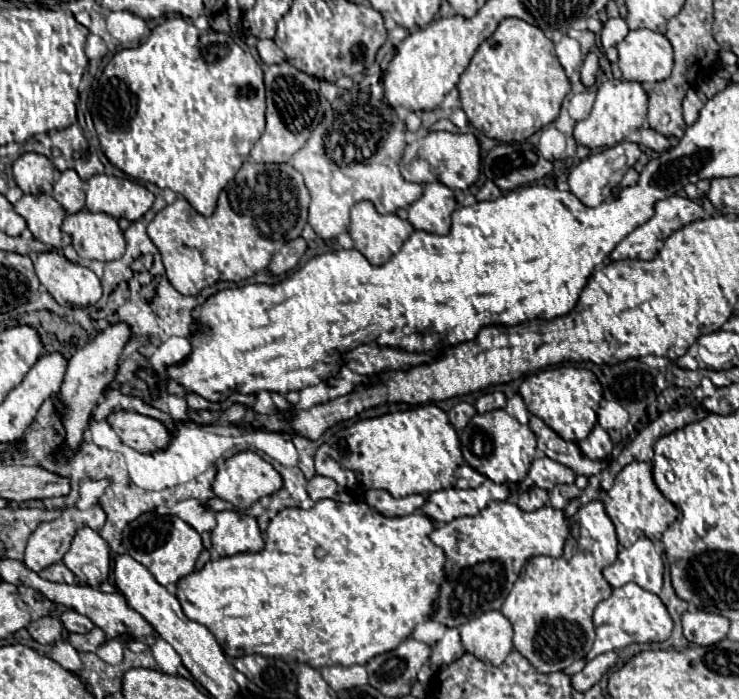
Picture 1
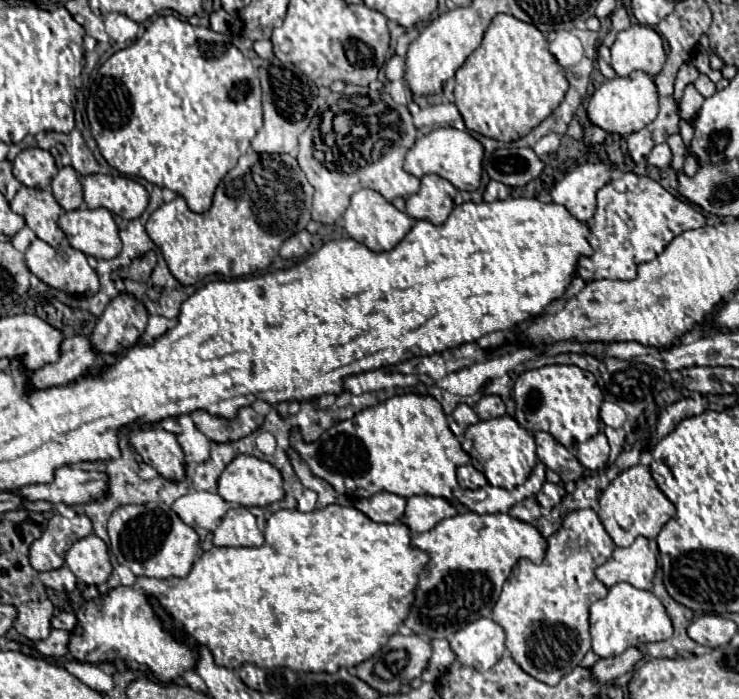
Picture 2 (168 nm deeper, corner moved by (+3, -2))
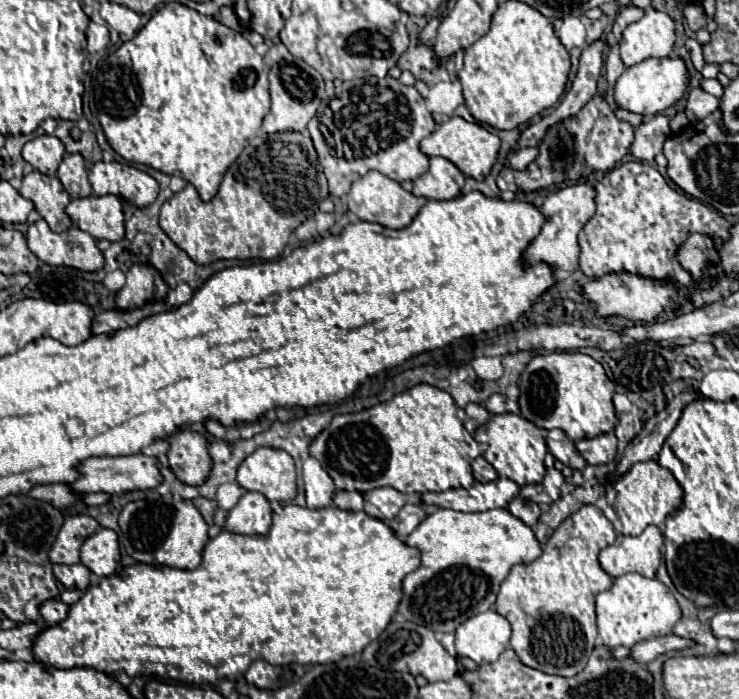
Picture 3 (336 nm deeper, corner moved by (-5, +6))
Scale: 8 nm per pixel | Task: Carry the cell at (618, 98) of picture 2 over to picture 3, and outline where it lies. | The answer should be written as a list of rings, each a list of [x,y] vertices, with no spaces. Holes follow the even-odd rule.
[[[661,57],[661,59],[645,59],[633,67],[629,67],[615,85],[615,101],[619,107],[629,109],[633,113],[641,113],[645,117],[655,115],[673,103],[677,103],[689,87],[689,73],[685,61],[681,57]]]

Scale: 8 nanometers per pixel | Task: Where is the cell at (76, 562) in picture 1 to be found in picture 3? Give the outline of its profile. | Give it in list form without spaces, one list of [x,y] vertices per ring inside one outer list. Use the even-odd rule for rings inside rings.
[[[99,529],[85,539],[81,547],[81,563],[89,567],[95,575],[107,577],[113,575],[119,563],[119,541],[117,533],[111,529]]]

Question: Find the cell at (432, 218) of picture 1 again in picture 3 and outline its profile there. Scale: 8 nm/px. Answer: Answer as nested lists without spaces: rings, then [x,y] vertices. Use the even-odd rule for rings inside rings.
[[[431,157],[431,167],[425,175],[413,181],[413,193],[427,199],[455,199],[465,183],[463,173],[445,157]]]

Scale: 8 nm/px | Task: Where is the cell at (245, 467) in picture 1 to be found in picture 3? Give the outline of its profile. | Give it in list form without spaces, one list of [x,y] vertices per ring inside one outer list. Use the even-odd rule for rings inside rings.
[[[259,447],[237,471],[237,483],[247,491],[259,491],[269,501],[291,501],[297,495],[295,463],[281,449]]]

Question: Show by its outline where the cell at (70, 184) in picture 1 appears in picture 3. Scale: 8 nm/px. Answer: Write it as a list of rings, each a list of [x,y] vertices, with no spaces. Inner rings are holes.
[[[67,153],[59,165],[57,171],[59,181],[63,183],[65,191],[77,199],[77,197],[89,197],[91,195],[91,183],[87,179],[85,159],[79,153]]]

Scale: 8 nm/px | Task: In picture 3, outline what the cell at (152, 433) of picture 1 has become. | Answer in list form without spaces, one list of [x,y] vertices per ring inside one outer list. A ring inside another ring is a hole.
[[[183,429],[169,439],[169,467],[185,485],[199,485],[211,471],[211,457],[207,451],[207,437]]]

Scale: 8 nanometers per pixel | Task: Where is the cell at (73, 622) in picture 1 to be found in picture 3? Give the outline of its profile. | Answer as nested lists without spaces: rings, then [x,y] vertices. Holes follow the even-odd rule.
[[[49,599],[49,601],[43,601],[39,611],[41,611],[41,617],[45,619],[47,625],[55,625],[55,623],[61,623],[65,617],[67,617],[67,605],[59,599]]]

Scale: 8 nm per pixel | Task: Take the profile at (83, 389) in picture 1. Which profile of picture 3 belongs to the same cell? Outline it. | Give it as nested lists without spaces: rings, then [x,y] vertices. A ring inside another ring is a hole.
[[[133,263],[127,271],[127,283],[117,293],[117,309],[135,309],[141,307],[145,301],[163,299],[169,287],[161,279],[159,271],[147,263]]]

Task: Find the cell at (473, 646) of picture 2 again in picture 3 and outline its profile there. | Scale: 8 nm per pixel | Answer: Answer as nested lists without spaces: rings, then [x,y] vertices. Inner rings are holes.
[[[495,609],[477,613],[457,627],[457,657],[469,657],[477,663],[493,663],[509,647],[511,625]]]

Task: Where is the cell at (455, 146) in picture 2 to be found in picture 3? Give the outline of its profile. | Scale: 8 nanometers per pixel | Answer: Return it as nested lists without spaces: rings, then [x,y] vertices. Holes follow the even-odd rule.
[[[451,117],[449,121],[441,123],[429,137],[425,137],[421,141],[421,151],[429,157],[433,157],[433,155],[445,157],[451,163],[455,163],[459,167],[459,171],[465,173],[467,177],[483,181],[489,175],[489,171],[497,159],[499,137],[489,133],[487,129],[483,129],[479,123],[467,123],[461,117]]]

